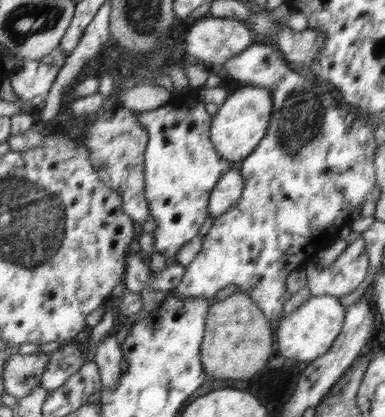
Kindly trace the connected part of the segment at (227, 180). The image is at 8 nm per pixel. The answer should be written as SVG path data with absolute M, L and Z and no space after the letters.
M237 169L226 171L209 196L208 217L216 218L238 202L245 180Z

